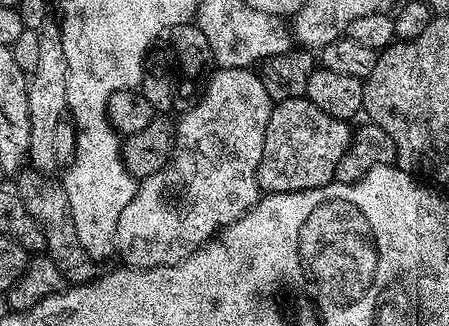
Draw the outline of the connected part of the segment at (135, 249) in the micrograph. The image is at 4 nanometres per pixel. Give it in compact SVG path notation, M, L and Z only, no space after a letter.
M220 68L207 81L204 97L176 124L176 148L168 165L158 174L139 181L136 196L130 198L122 218L118 218L114 252L130 268L165 268L181 264L203 248L221 230L238 222L262 195L258 182L258 162L266 142L266 126L274 101L266 94L259 75L252 68Z

